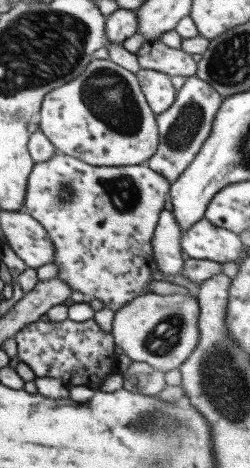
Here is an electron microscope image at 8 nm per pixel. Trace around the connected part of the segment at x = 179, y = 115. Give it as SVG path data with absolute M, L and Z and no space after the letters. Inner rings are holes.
M189 76L178 90L175 104L165 113L157 115L160 124L160 147L157 153L147 163L161 175L167 176L171 183L181 177L188 170L189 163L200 153L201 145L212 133L213 118L220 109L221 97L219 93L197 76Z

